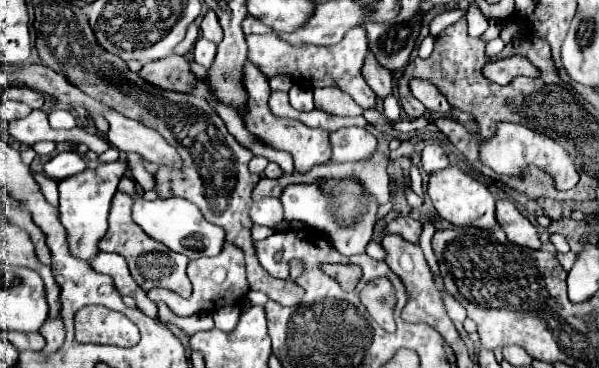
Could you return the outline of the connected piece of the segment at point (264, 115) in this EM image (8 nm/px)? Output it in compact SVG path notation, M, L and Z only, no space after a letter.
M249 60L243 64L243 76L241 76L241 84L245 86L245 92L249 90L249 100L245 104L246 112L241 115L245 128L261 138L263 144L275 148L275 150L285 150L295 158L295 168L299 172L307 172L309 168L313 168L315 164L323 164L331 158L331 144L329 144L329 132L321 130L321 128L309 128L303 122L289 118L277 118L271 114L269 106L267 106L267 98L269 98L269 84L265 74L253 66Z

